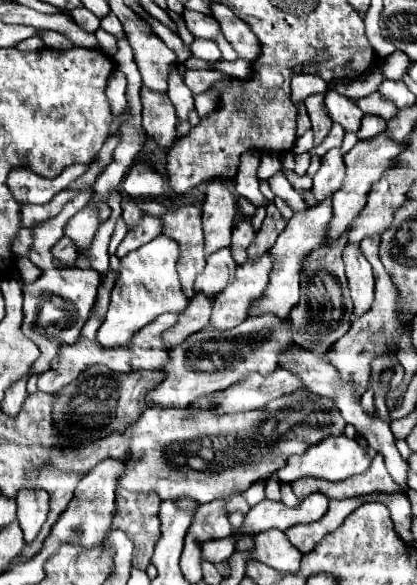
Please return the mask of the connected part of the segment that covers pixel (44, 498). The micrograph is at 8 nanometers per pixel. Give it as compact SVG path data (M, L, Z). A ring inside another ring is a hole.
M22 487L16 497L18 521L26 543L32 543L48 517L48 493L32 487Z

